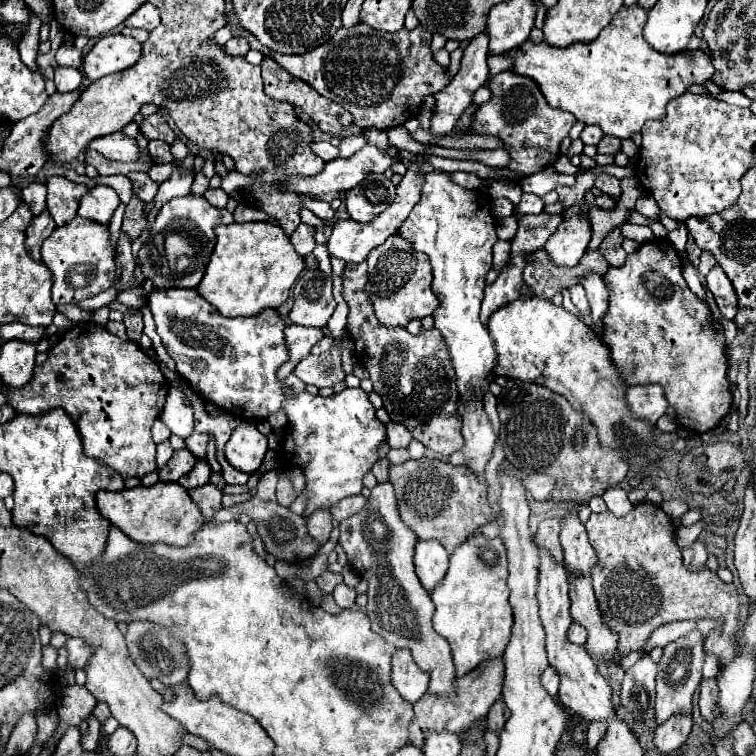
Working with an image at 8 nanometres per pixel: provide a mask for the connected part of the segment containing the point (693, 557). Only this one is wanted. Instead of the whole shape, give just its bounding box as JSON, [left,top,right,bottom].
[683,540,707,572]

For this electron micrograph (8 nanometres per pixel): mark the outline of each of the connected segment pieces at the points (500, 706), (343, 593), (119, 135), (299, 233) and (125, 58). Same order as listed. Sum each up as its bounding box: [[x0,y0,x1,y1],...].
[[487,698,505,734],[333,584,357,608],[89,132,141,162],[289,224,315,256],[83,34,141,82]]

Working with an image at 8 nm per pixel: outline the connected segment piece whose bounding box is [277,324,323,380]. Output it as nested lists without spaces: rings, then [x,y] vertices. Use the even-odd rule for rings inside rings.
[[[287,326],[285,328],[285,342],[287,342],[287,350],[289,350],[289,361],[279,367],[277,377],[284,380],[291,374],[301,360],[311,352],[311,346],[315,346],[319,340],[323,338],[323,330],[321,328],[303,328],[303,326]]]

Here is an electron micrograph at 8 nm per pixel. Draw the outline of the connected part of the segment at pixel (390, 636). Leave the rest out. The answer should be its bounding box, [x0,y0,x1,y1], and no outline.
[339,482,457,696]

